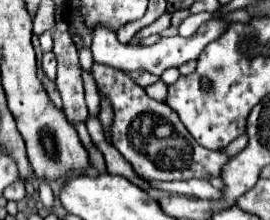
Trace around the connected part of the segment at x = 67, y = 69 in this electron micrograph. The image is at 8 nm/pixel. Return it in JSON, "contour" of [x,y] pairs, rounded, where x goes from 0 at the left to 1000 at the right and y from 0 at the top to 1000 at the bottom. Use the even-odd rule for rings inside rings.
{"contour":[[[215,95],[200,132],[200,250],[215,268],[215,414],[237,459],[237,514],[252,550],[274,568],[289,550],[319,550],[326,495],[311,468],[311,395],[304,395],[304,305],[289,277],[289,232],[274,195],[259,195],[244,95]]]}

